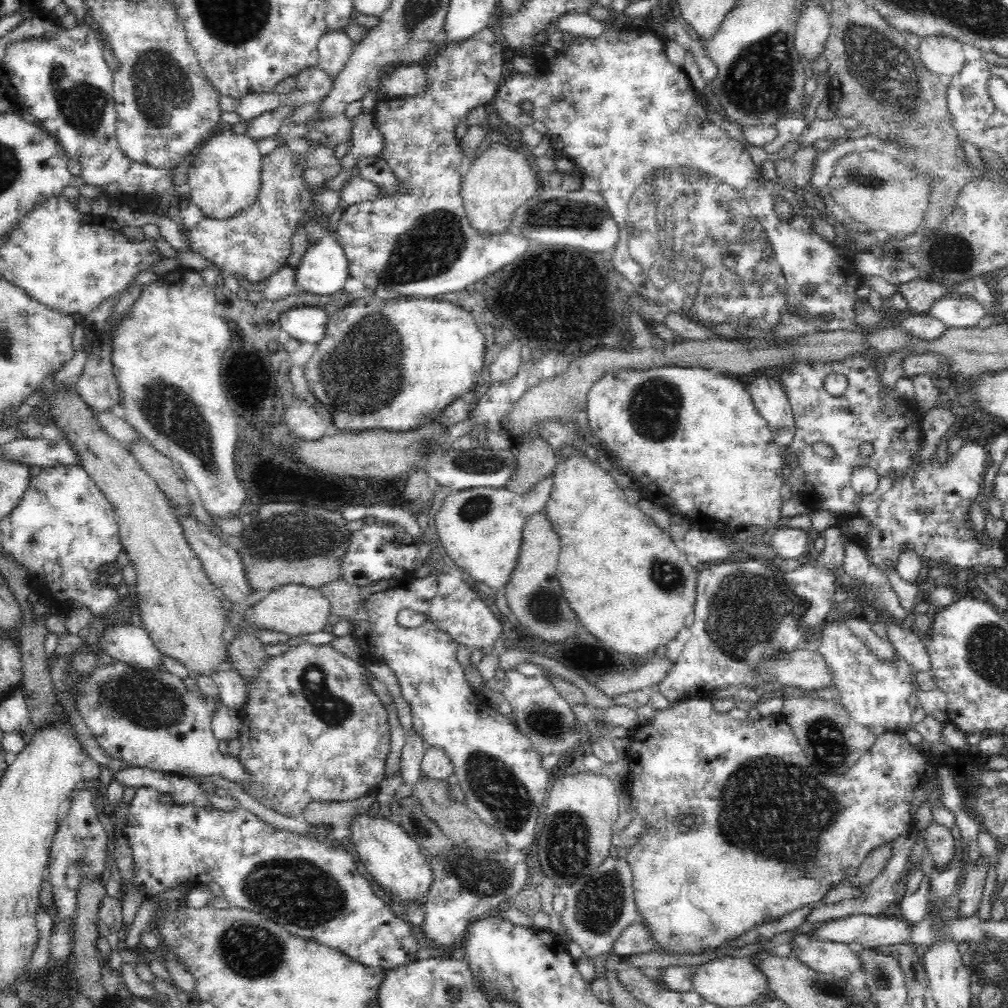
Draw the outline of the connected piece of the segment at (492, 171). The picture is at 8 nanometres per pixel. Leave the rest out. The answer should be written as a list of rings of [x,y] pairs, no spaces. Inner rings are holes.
[[[492,144],[473,163],[461,186],[464,214],[478,238],[502,236],[514,222],[516,210],[540,191],[538,172],[525,152],[513,151],[503,144]]]

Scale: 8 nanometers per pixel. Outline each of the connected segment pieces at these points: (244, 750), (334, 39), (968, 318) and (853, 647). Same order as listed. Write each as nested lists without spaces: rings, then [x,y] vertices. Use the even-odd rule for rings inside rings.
[[[300,642],[296,646],[288,646],[288,650],[278,656],[267,656],[254,675],[244,676],[244,685],[246,703],[243,708],[246,710],[248,722],[237,724],[236,735],[240,735],[241,742],[238,758],[254,774],[256,783],[260,783],[260,787],[264,787],[264,791],[268,791],[272,795],[272,799],[279,802],[279,805],[275,806],[277,811],[288,816],[300,817],[306,805],[314,800],[353,801],[362,799],[373,794],[379,783],[386,778],[387,760],[391,756],[392,742],[390,716],[376,692],[372,691],[372,676],[363,663],[356,662],[352,658],[348,658],[346,654],[338,652],[331,643],[316,645]]]
[[[342,31],[330,33],[319,42],[318,68],[332,81],[350,58],[354,42]]]
[[[942,300],[929,313],[949,327],[974,327],[976,320],[984,314],[985,311],[972,300]]]
[[[844,620],[828,624],[821,631],[821,641],[811,645],[824,652],[828,663],[832,663],[832,671],[836,671],[835,686],[841,692],[837,699],[848,707],[858,723],[874,727],[874,732],[877,732],[878,726],[884,726],[892,732],[904,733],[911,724],[911,709],[907,700],[913,695],[910,678],[913,669],[900,657],[892,666],[875,662],[874,656],[852,634]]]

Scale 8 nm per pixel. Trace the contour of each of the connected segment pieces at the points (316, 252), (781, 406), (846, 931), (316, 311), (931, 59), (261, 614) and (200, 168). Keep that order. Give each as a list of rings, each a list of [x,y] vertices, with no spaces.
[[[326,236],[314,246],[309,246],[303,255],[296,278],[305,292],[320,296],[343,296],[344,282],[351,277],[351,267],[335,236]]]
[[[757,378],[748,384],[752,402],[772,431],[777,446],[787,451],[795,437],[795,420],[786,393],[774,378]]]
[[[852,914],[844,918],[827,921],[827,923],[814,934],[816,934],[815,936],[818,938],[823,938],[824,940],[845,944],[858,942],[858,944],[867,945],[870,948],[904,943],[928,946],[928,944],[932,942],[933,925],[932,922],[929,922],[928,917],[920,922],[918,926],[908,928],[902,920],[897,919],[894,916],[884,917],[867,914]]]
[[[303,306],[280,312],[276,318],[279,328],[301,342],[319,343],[325,335],[330,310],[328,308]]]
[[[919,35],[915,48],[922,65],[935,75],[954,75],[964,66],[962,43],[948,35]]]
[[[288,583],[271,590],[262,601],[249,608],[247,618],[260,626],[260,629],[288,633],[293,638],[323,631],[324,626],[328,624],[330,612],[331,602],[320,590],[300,583]]]
[[[232,129],[211,134],[194,155],[187,173],[192,204],[212,218],[226,218],[248,207],[259,190],[262,160],[257,140],[251,135],[235,134]]]

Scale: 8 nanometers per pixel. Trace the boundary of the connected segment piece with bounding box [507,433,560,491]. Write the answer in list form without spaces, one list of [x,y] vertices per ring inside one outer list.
[[[532,434],[515,445],[518,452],[517,473],[507,484],[508,490],[528,490],[532,484],[553,474],[560,455],[552,449],[551,442],[538,434]]]

